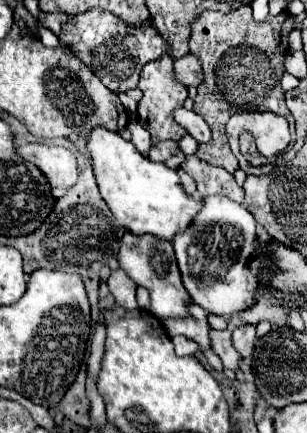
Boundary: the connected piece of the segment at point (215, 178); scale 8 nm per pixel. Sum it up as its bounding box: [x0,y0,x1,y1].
[182,155,244,203]

